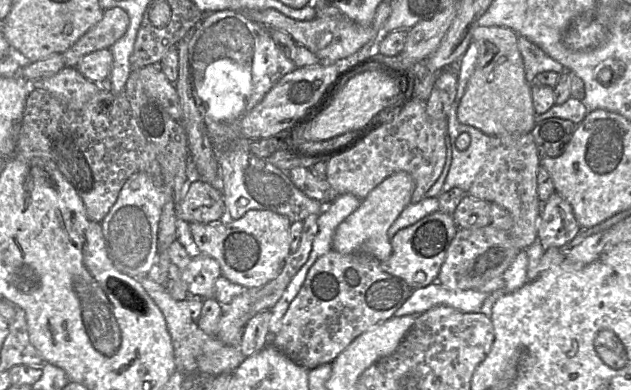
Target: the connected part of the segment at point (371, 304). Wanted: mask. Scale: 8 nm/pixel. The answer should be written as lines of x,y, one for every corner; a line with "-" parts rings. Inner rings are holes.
330,250
309,269
271,345
307,370
331,364
355,338
393,317
413,291
403,279
384,271
371,255

